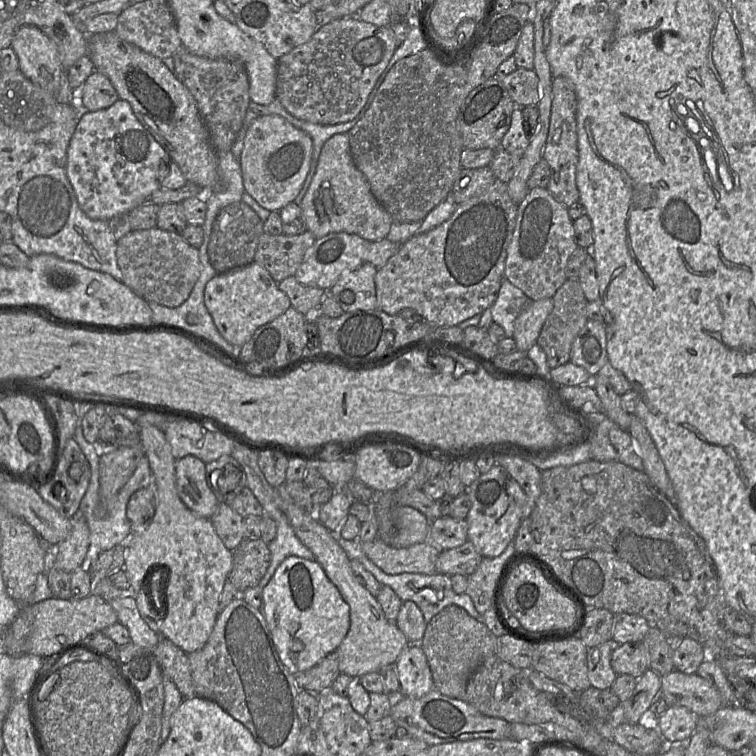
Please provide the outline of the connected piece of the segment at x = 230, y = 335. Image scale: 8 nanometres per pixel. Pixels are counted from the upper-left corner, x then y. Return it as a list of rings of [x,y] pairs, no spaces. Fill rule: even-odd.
[[[255,261],[209,280],[204,289],[204,303],[222,337],[237,346],[244,345],[257,328],[291,307],[288,296],[278,288],[278,283]]]

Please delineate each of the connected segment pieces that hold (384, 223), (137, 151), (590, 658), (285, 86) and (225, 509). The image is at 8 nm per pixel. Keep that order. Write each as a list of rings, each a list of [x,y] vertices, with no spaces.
[[[347,134],[333,135],[324,143],[319,155],[315,175],[300,207],[307,223],[307,228],[316,239],[332,232],[346,232],[356,234],[367,241],[376,242],[387,238],[393,222],[388,212],[372,194],[366,177],[355,166]]]
[[[119,98],[106,109],[81,115],[68,146],[66,173],[82,211],[93,220],[109,221],[149,202],[151,194],[162,187],[158,179],[159,165],[161,162],[168,165],[170,160],[165,149],[138,121],[130,104]]]
[[[608,641],[587,650],[587,671],[591,687],[600,690],[611,689],[617,674],[611,667],[611,653],[614,643]]]
[[[358,17],[319,25],[307,43],[277,60],[276,98],[290,114],[307,122],[334,125],[353,120],[396,49],[396,38],[389,26],[378,27]]]
[[[219,503],[210,521],[230,551],[234,551],[244,541],[244,518],[228,504]]]

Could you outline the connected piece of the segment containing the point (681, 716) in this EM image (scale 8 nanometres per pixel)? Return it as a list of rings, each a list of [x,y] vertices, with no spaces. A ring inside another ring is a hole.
[[[669,706],[656,721],[667,744],[681,744],[688,741],[695,731],[698,717],[684,706]]]

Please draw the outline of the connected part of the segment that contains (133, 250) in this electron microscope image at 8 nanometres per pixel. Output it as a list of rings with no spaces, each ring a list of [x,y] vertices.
[[[154,227],[147,230],[131,230],[117,240],[117,264],[122,273],[122,283],[147,302],[166,307],[178,307],[189,297],[200,275],[199,250],[187,243],[181,234]]]

